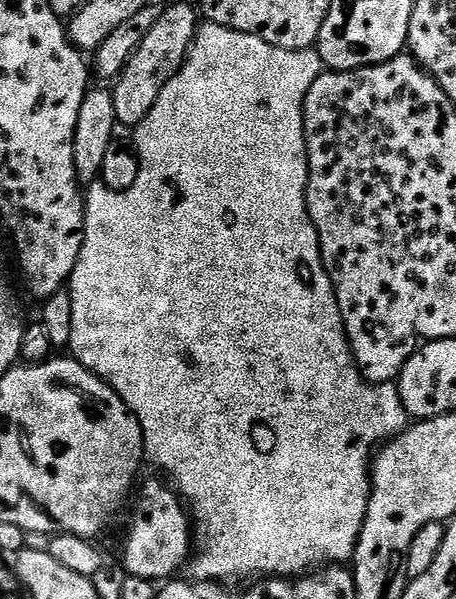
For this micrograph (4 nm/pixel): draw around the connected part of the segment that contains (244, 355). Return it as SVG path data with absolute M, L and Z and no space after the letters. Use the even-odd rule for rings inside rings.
M206 21L199 26L190 50L186 53L186 61L164 85L156 105L148 113L148 117L136 128L138 135L134 139L138 157L138 176L127 191L108 191L97 189L88 195L88 222L82 234L80 257L76 261L76 269L68 280L68 290L72 297L72 337L68 348L69 354L82 363L93 375L97 375L122 399L126 408L138 418L142 430L142 445L144 455L167 475L174 479L172 487L175 492L188 504L188 514L193 520L192 539L196 550L188 563L188 571L198 581L254 581L259 577L302 577L323 565L346 565L354 558L354 550L360 537L360 529L364 525L364 517L368 511L370 500L370 468L372 456L379 445L396 438L408 426L408 416L402 408L402 398L394 383L369 383L358 371L354 364L354 354L350 351L350 343L346 339L346 326L340 313L340 305L336 301L336 293L332 281L328 277L326 267L318 267L322 259L322 250L316 229L310 220L306 208L306 186L308 185L308 157L306 156L306 134L304 133L304 101L308 97L308 89L316 85L318 78L324 74L324 64L317 50L307 49L293 51L280 49L276 45L268 45L255 35L245 35L239 31L229 31L215 23Z

